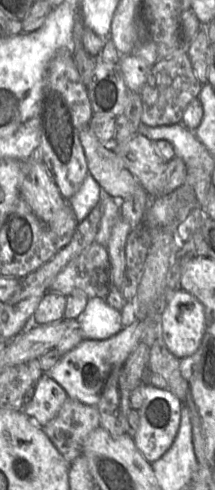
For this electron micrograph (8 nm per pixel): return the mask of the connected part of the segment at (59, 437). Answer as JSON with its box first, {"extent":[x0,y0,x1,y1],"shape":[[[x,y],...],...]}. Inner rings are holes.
{"extent":[42,399,100,465],"shape":[[[68,399],[56,417],[42,427],[55,448],[70,465],[82,454],[88,435],[100,426],[100,414],[95,406]]]}

